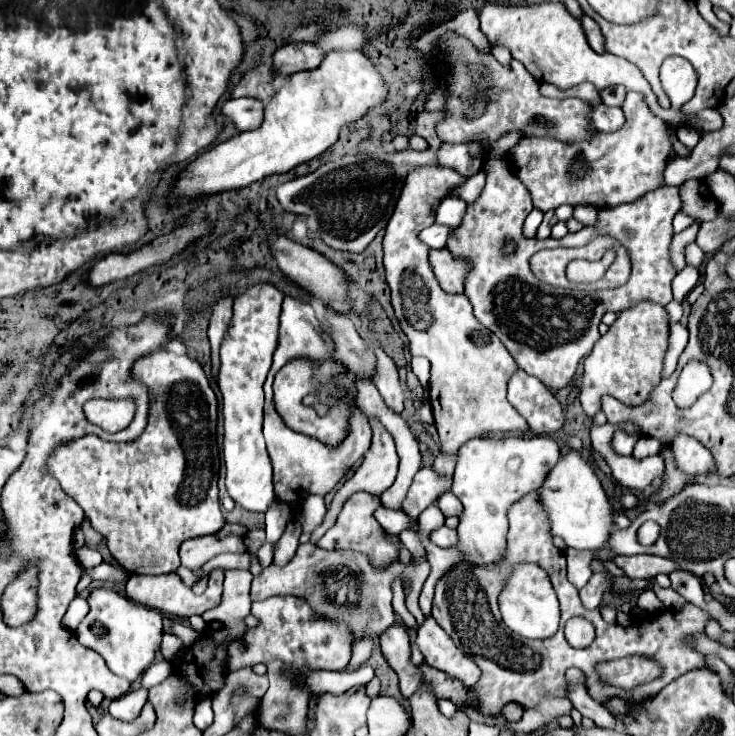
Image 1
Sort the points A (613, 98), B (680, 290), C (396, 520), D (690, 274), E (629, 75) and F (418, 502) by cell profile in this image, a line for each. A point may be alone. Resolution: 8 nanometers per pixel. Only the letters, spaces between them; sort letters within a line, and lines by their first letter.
A
B D
C
E
F

